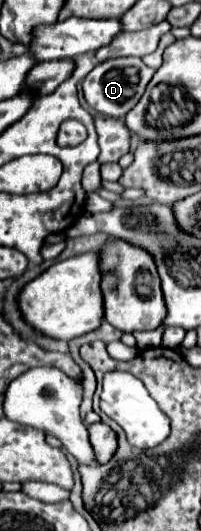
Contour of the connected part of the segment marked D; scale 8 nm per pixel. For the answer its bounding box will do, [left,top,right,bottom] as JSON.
[82,57,154,117]

